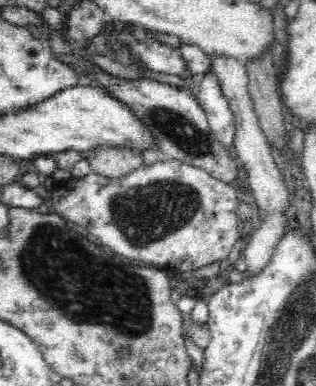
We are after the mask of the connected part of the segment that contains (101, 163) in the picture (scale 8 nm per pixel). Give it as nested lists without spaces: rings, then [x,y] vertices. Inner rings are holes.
[[[96,146],[82,154],[92,167],[91,172],[106,178],[122,178],[142,166],[142,154],[131,148]]]

